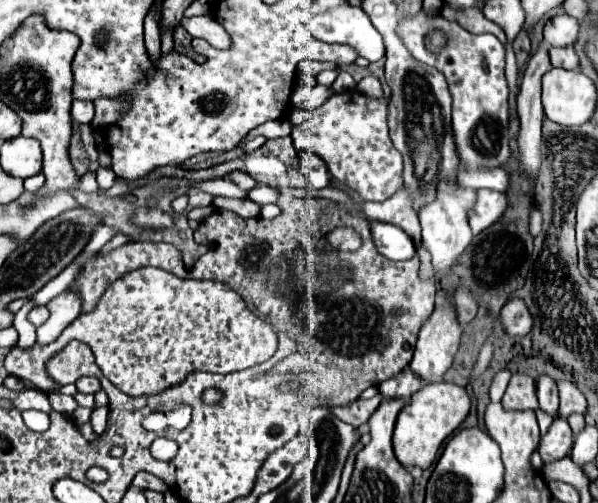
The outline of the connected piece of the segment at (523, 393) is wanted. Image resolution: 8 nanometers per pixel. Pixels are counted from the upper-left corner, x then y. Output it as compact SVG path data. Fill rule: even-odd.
M512 374L512 380L502 396L506 410L536 410L536 382L526 374Z

